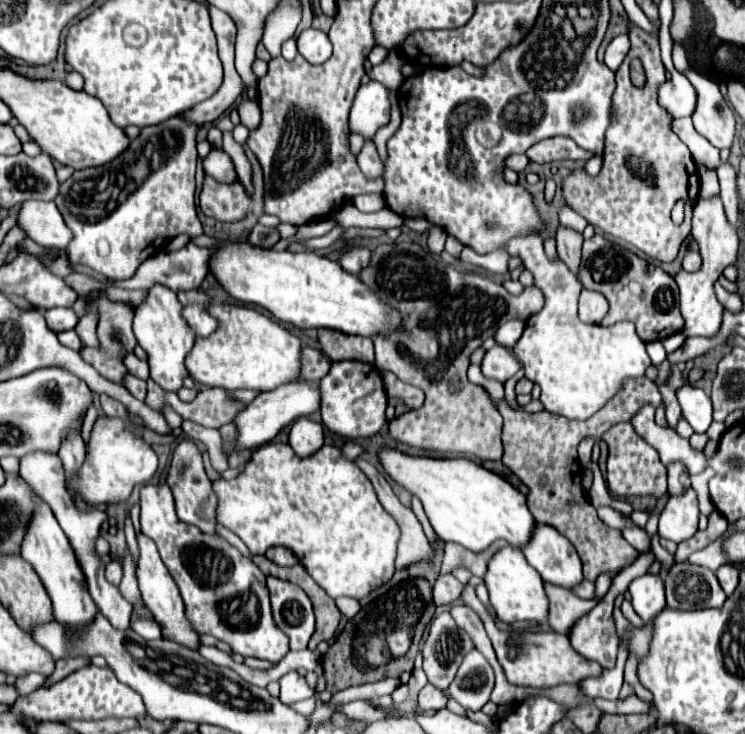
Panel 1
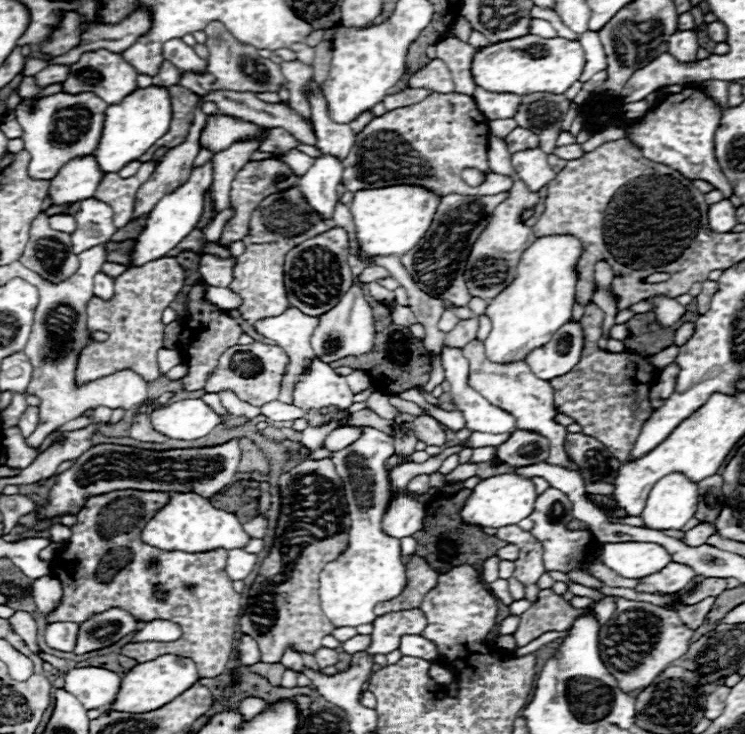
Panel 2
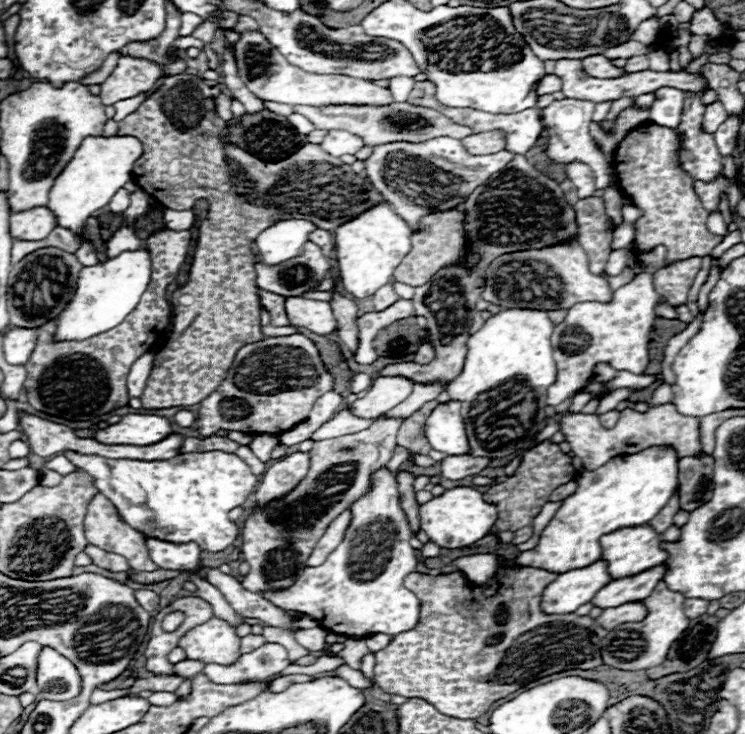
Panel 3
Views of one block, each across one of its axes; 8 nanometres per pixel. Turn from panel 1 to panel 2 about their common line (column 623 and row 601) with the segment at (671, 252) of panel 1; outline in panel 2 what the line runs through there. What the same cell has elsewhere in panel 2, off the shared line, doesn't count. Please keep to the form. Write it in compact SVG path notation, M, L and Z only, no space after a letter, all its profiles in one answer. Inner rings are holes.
M114 490L108 494L92 496L84 504L84 508L78 514L78 522L70 528L72 536L52 562L52 576L56 576L62 582L64 596L62 604L54 610L50 616L50 622L58 620L70 620L70 622L84 622L90 614L108 610L112 606L128 610L134 618L150 622L156 618L170 620L182 628L182 636L178 640L168 642L148 641L128 643L121 649L121 654L134 658L136 662L148 662L156 660L164 654L176 654L182 658L194 658L198 666L200 678L216 678L224 672L224 666L230 658L230 652L234 650L234 632L236 632L236 618L241 608L247 603L247 599L234 592L232 580L226 574L226 556L228 550L216 548L208 552L166 552L156 550L144 542L140 542L140 532L144 524L156 514L158 508L162 508L168 502L168 496L164 492L144 492L144 490ZM156 558L158 566L150 568L148 562ZM246 600L246 603L245 603Z

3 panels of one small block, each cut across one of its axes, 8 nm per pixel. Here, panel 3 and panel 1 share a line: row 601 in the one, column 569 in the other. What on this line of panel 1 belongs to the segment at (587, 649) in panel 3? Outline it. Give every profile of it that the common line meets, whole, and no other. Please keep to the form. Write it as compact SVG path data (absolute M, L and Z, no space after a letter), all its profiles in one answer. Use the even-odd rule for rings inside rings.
M650 378L642 380L630 380L626 384L626 390L622 390L622 396L616 396L606 404L606 408L598 410L588 420L570 420L558 414L550 414L546 410L526 414L522 410L512 410L506 406L506 402L500 402L500 414L504 418L504 456L502 464L508 466L528 488L528 508L534 514L538 524L548 524L556 528L562 536L566 536L580 554L582 570L586 580L596 580L602 572L616 572L624 566L632 564L638 552L624 540L620 530L614 530L606 526L598 514L596 508L586 500L584 488L580 484L578 474L578 444L584 438L600 440L606 430L610 430L614 424L628 422L632 416L640 412L642 406L650 404L658 408L662 402L658 386Z

